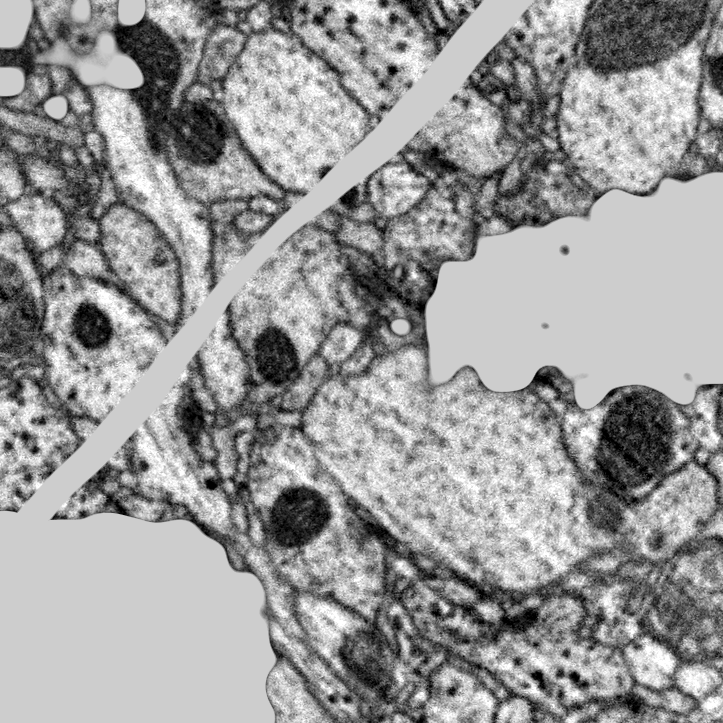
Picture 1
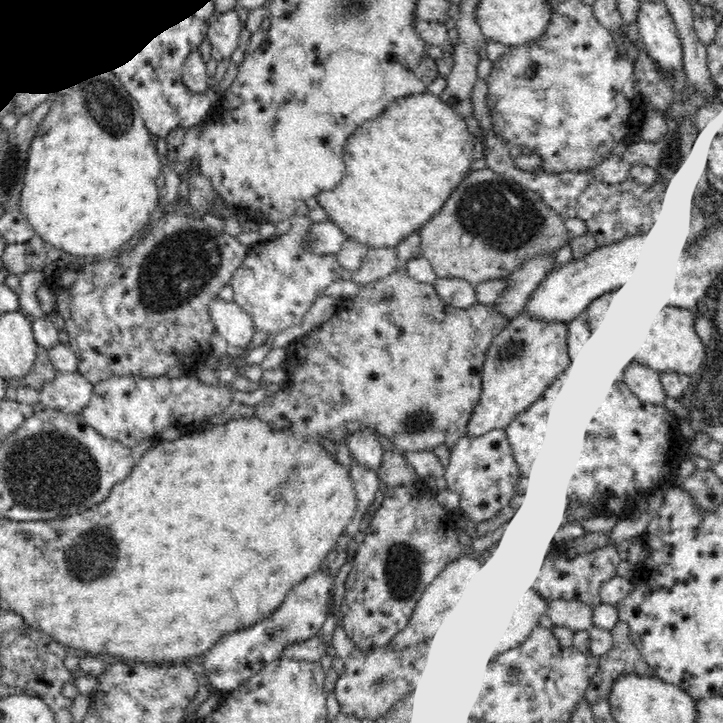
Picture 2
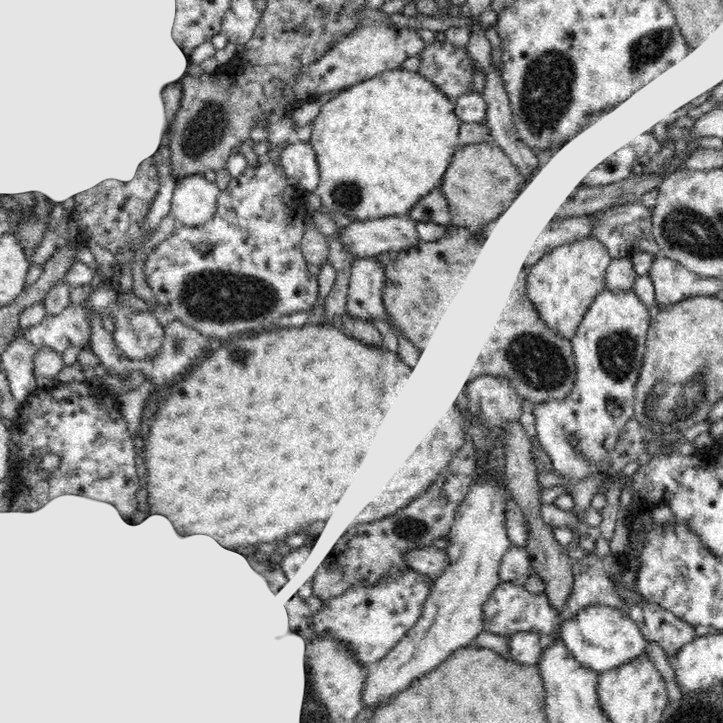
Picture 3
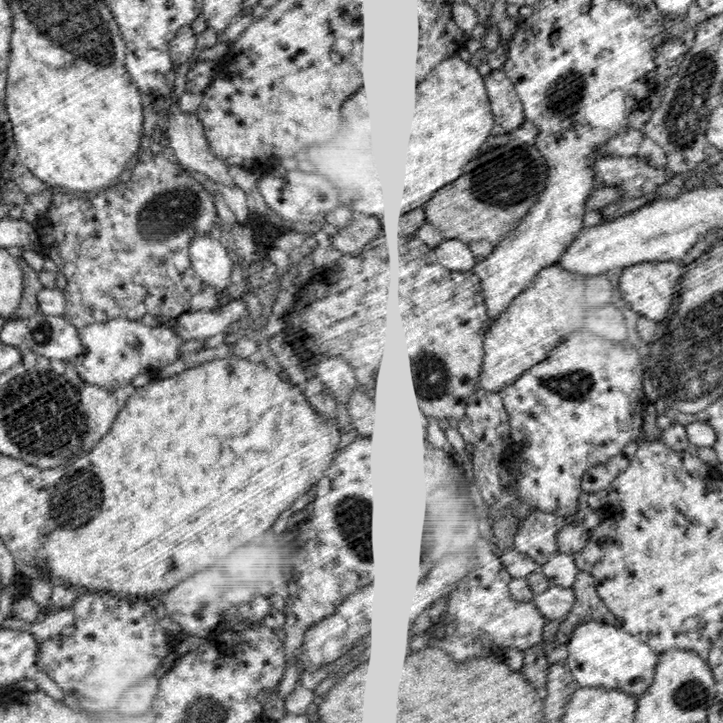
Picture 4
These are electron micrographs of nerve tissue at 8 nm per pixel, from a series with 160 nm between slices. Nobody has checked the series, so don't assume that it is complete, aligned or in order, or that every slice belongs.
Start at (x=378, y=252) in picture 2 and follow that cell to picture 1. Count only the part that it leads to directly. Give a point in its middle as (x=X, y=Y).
(x=364, y=237)

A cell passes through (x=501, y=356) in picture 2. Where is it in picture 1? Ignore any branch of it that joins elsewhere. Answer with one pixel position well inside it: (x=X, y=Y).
(x=146, y=265)

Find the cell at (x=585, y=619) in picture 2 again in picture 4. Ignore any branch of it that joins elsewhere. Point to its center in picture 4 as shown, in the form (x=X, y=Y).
(x=483, y=619)

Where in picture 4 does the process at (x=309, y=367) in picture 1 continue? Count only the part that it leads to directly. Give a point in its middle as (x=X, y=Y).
(x=368, y=420)

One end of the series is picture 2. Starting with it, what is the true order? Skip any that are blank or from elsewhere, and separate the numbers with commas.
2, 4, 1, 3

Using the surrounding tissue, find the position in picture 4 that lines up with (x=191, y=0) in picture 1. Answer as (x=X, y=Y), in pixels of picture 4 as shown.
(x=529, y=42)

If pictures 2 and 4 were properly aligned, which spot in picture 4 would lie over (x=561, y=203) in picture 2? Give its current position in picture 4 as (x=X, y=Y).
(x=569, y=171)

